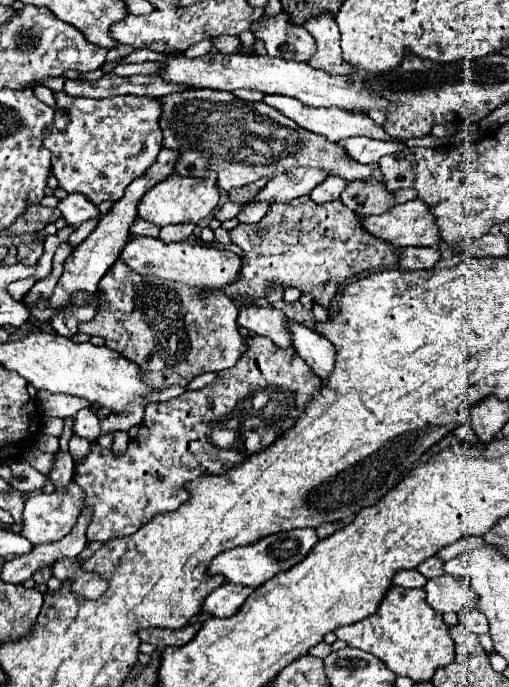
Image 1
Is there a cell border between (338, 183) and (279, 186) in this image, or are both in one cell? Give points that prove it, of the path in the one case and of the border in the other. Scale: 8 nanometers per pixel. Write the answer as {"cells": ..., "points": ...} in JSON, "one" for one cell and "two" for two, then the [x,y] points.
{"cells":"two","points":[[308,195],[308,193],[310,193],[310,191],[313,188],[316,188],[318,185],[320,185],[320,183],[323,183],[329,176],[332,175]]}

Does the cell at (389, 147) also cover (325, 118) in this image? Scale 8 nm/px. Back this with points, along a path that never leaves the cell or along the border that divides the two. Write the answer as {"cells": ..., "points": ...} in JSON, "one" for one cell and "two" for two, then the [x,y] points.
{"cells":"two","points":[[339,142],[348,139],[348,137],[355,136],[364,136],[382,141],[393,141],[394,139]]}

